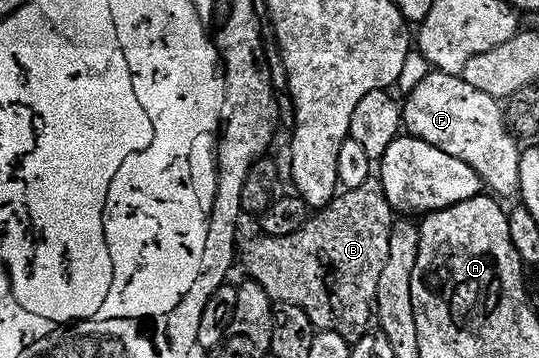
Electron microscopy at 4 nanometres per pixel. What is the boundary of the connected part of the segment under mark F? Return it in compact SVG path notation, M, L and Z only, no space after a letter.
M430 71L430 74L415 87L414 94L407 101L404 101L402 120L405 132L409 136L418 137L424 143L444 151L445 154L468 163L473 171L479 173L490 189L495 189L495 191L493 190L495 194L517 194L520 189L518 180L520 179L523 150L518 149L517 143L510 138L512 129L508 124L508 113L506 117L502 105L503 102L499 98L484 95L484 91L476 91L476 87L472 87L472 83L468 83L465 76L453 77L447 73Z

